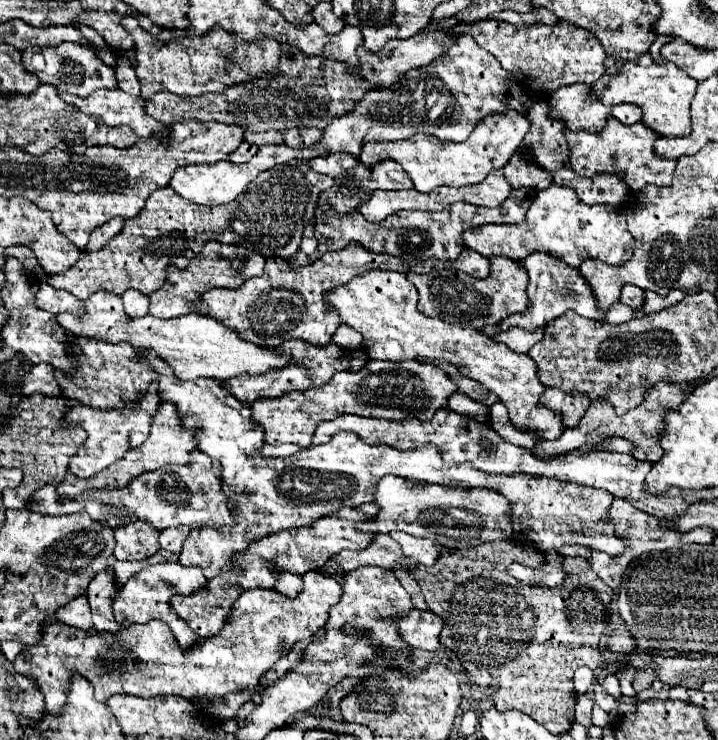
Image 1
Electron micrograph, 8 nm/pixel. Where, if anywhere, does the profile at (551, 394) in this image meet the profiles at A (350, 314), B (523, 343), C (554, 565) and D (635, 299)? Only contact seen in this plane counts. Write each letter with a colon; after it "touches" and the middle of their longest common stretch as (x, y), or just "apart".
A: touches (550, 408)
B: apart
C: apart
D: apart

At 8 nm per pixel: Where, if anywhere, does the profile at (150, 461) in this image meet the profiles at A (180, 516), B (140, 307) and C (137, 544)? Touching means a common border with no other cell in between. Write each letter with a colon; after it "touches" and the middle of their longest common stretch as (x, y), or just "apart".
A: touches (131, 479)
B: apart
C: apart

